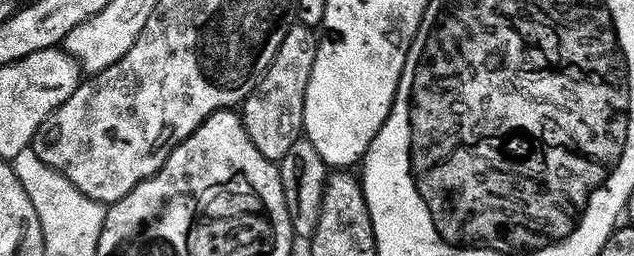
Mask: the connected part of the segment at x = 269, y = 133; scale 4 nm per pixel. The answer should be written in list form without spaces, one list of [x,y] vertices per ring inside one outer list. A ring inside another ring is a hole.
[[[297,21],[291,22],[284,33],[284,41],[280,41],[280,49],[276,49],[276,57],[272,57],[268,69],[259,77],[250,96],[240,104],[242,124],[244,129],[248,129],[248,137],[252,137],[252,145],[256,145],[256,149],[260,149],[260,153],[264,153],[264,157],[273,163],[281,163],[284,153],[288,153],[288,149],[292,149],[303,134],[304,97],[308,77],[312,77],[319,38],[315,28],[305,27]]]

